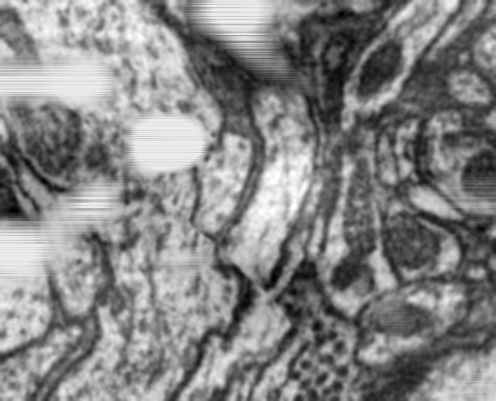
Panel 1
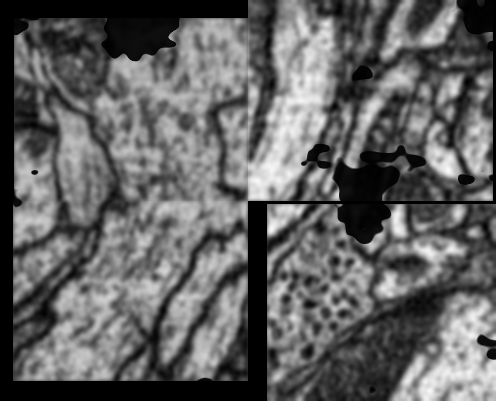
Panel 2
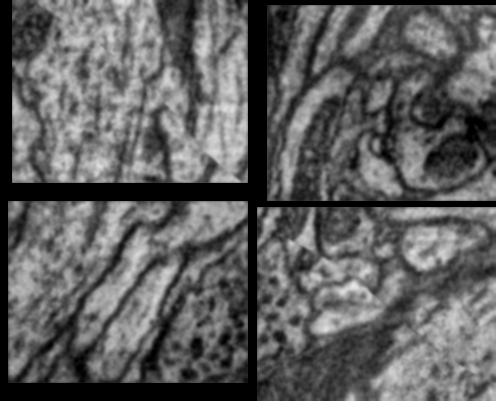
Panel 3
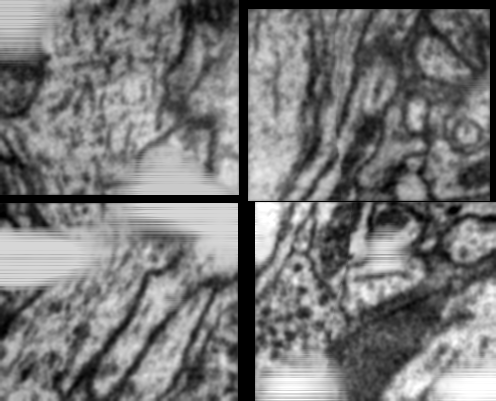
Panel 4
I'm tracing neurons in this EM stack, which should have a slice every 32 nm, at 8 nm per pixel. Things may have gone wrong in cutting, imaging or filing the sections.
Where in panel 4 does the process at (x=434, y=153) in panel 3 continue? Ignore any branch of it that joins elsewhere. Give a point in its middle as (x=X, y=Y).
(x=457, y=175)

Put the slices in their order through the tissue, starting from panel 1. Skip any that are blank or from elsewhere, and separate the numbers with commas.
1, 2, 3, 4

